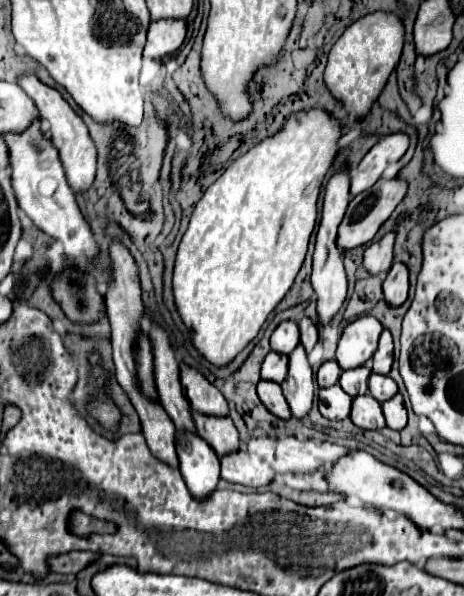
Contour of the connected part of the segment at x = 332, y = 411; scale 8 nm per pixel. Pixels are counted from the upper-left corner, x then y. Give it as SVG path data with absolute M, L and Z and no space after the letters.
M334 384L330 388L320 388L318 408L324 418L344 420L350 416L350 406L352 406L352 398L340 388L340 384Z

